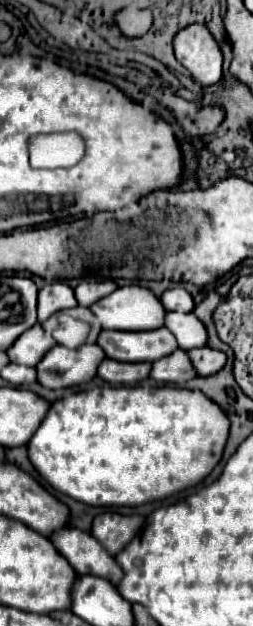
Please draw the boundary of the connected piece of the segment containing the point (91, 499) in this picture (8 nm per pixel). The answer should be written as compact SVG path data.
M167 386L91 388L69 394L49 406L41 426L27 444L27 456L41 478L57 492L79 502L89 506L141 506L199 484L221 460L227 432L229 420L199 390Z

